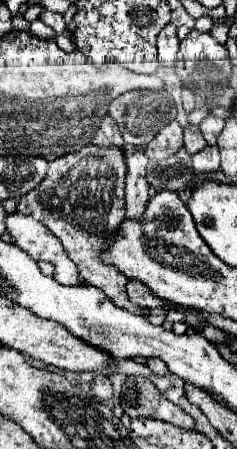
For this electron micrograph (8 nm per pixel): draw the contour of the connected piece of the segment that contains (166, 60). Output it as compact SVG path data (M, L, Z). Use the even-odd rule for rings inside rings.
M169 22L157 38L157 52L159 52L159 62L163 66L171 66L177 58L179 52L179 38L177 38L177 28Z

